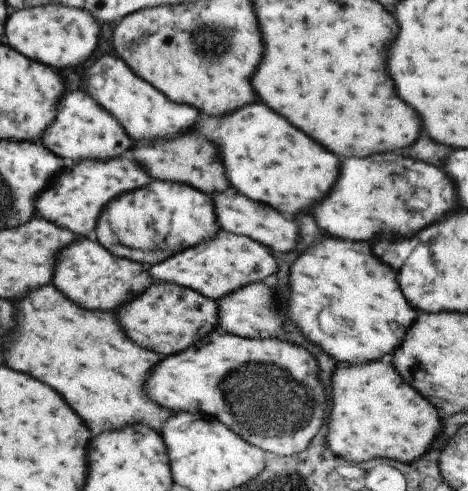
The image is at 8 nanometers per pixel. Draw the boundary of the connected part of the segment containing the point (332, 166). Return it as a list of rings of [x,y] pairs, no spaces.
[[[250,104],[224,118],[200,116],[196,130],[220,148],[229,183],[238,193],[257,203],[270,204],[285,216],[294,218],[294,214],[310,210],[338,180],[340,158],[332,152],[328,154],[326,148],[266,104]]]

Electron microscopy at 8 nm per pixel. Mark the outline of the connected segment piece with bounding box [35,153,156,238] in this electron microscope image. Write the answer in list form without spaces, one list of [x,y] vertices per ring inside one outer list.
[[[124,154],[110,160],[88,159],[79,163],[71,163],[69,168],[62,169],[53,180],[50,180],[50,186],[44,189],[35,202],[36,214],[52,221],[62,228],[70,229],[77,236],[88,238],[92,231],[95,230],[101,212],[105,206],[117,196],[127,192],[132,192],[146,186],[153,180],[131,155]]]

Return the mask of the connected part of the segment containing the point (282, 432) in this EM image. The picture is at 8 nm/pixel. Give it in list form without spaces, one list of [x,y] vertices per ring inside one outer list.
[[[214,330],[185,351],[162,358],[152,369],[146,394],[174,413],[202,413],[223,422],[244,440],[264,451],[290,456],[306,450],[330,416],[332,402],[326,396],[318,371],[316,357],[296,344],[277,337],[249,339]]]

